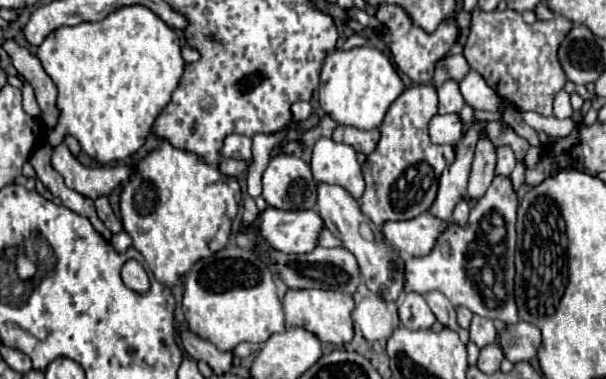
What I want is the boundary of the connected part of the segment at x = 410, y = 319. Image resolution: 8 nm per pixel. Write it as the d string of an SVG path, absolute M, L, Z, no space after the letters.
M408 292L404 296L402 304L398 306L398 314L400 314L400 322L410 330L430 328L436 322L436 316L432 314L424 296L418 292Z

